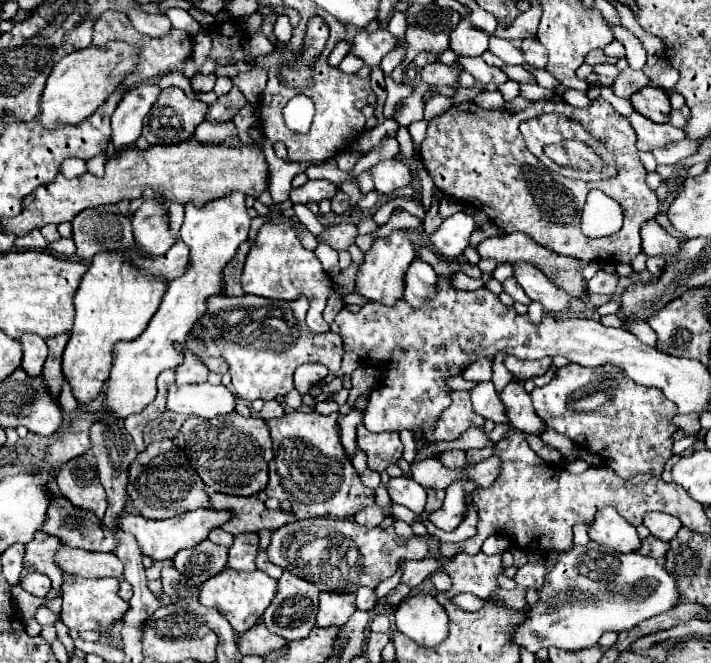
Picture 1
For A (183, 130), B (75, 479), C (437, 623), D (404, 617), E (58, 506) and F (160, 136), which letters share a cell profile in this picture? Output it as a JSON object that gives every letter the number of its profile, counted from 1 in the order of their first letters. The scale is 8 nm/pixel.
{"A":1,"B":2,"C":3,"D":3,"E":4,"F":1}

